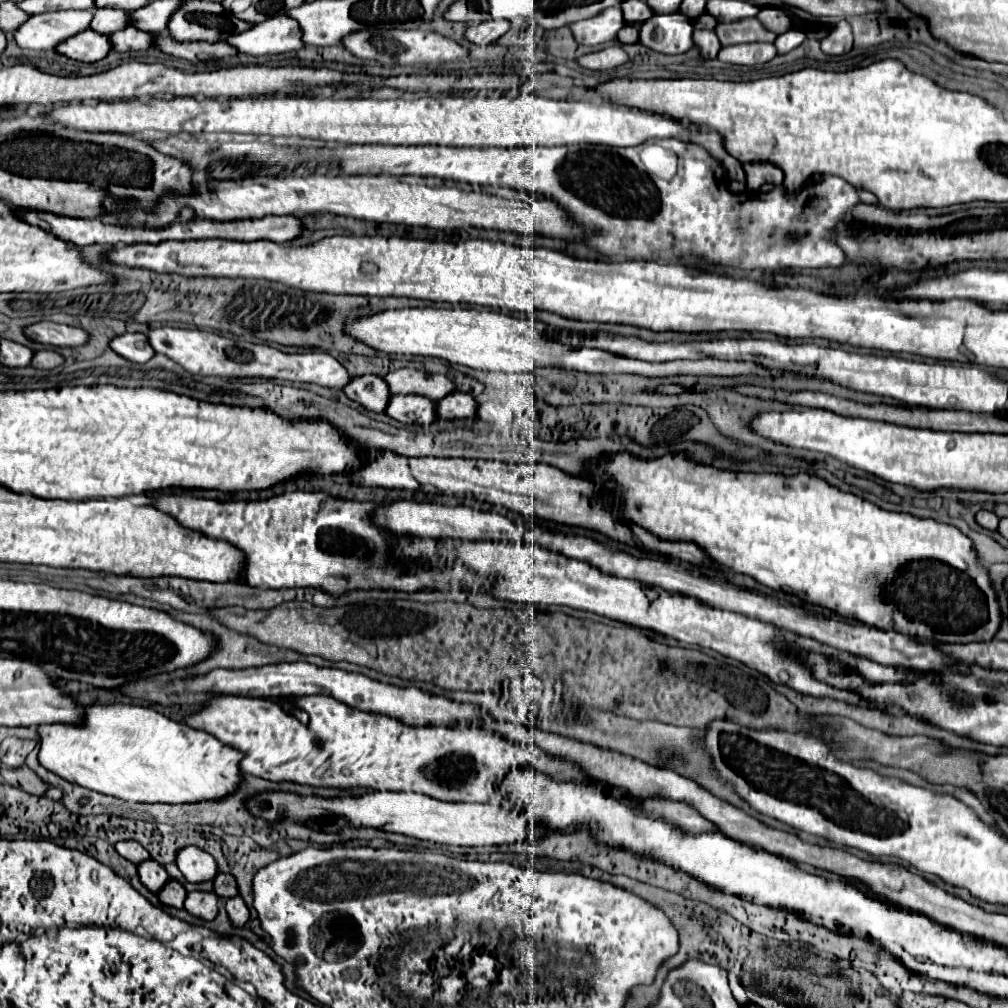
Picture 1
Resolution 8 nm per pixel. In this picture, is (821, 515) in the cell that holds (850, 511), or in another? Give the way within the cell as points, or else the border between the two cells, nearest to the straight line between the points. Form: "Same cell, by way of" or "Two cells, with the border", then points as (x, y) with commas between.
Same cell, by way of (841, 521)

